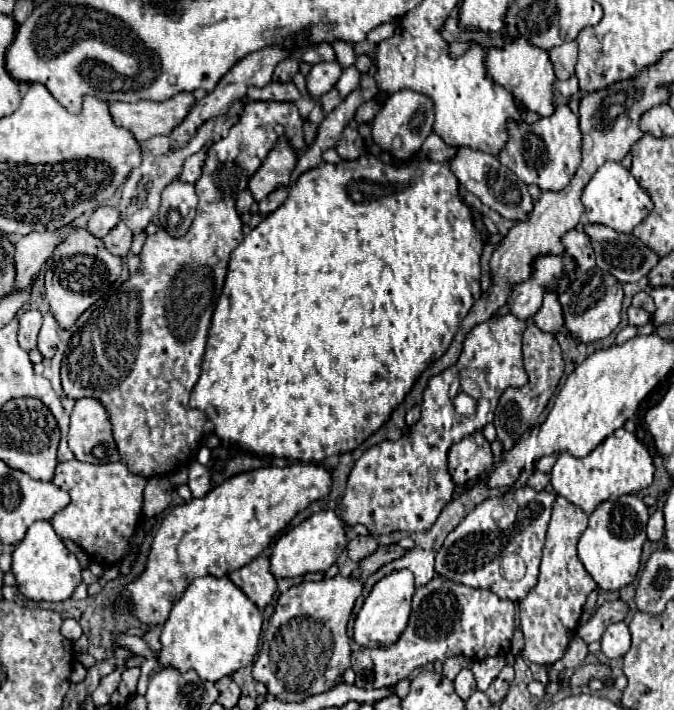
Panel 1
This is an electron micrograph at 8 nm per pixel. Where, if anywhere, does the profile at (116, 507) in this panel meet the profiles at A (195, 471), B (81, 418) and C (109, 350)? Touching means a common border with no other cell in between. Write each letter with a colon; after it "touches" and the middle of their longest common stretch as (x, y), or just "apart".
A: apart
B: touches (94, 463)
C: touches (130, 471)

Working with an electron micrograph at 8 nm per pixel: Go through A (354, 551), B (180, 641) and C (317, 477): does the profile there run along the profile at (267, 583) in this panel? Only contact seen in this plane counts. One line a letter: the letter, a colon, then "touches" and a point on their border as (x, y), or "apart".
A: apart
B: touches (245, 594)
C: touches (246, 563)

